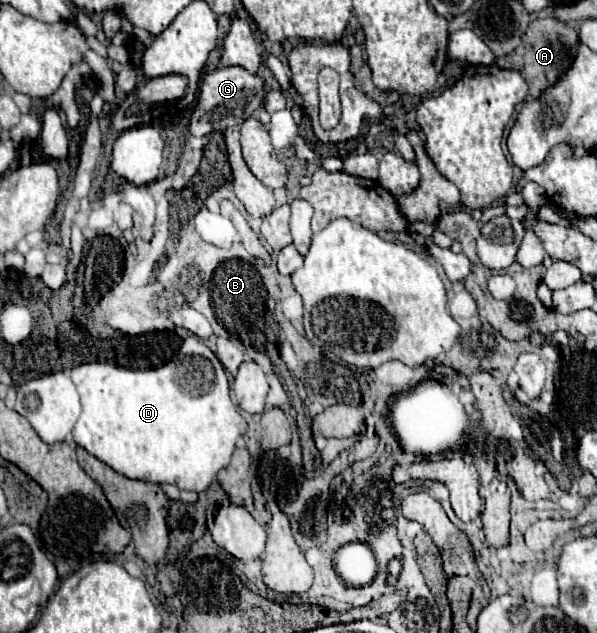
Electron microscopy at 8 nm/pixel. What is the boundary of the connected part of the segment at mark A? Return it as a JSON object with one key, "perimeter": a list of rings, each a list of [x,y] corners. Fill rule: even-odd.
{"perimeter":[[[535,19],[529,25],[527,33],[523,35],[521,45],[513,53],[499,57],[495,63],[501,69],[513,69],[513,71],[523,73],[523,77],[529,85],[531,97],[539,97],[541,91],[545,91],[551,83],[555,83],[559,79],[559,75],[565,73],[567,67],[573,63],[577,43],[579,43],[579,37],[573,27],[569,27],[557,19]]]}

